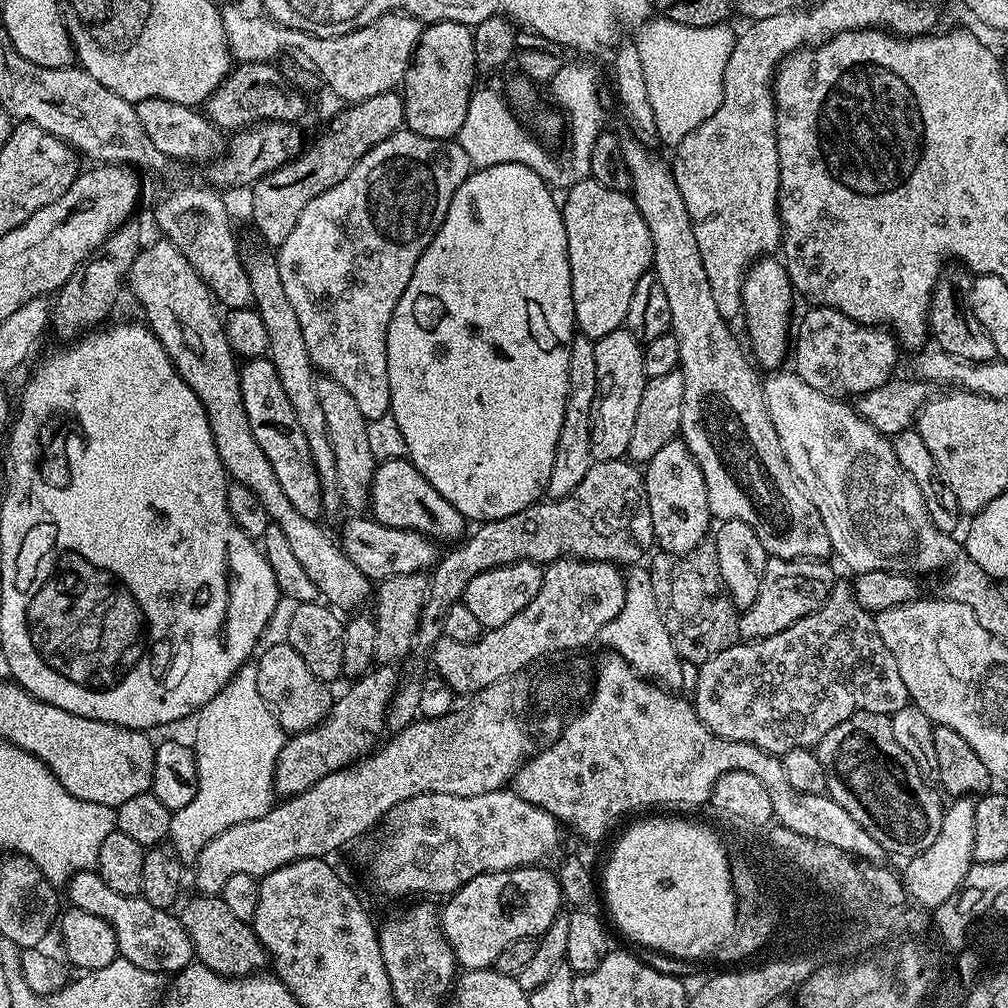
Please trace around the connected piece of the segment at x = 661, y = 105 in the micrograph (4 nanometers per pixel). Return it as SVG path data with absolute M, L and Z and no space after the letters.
M663 18L649 19L639 25L640 37L635 37L638 54L642 54L642 70L646 74L646 94L650 94L650 106L654 106L656 119L656 135L659 143L675 146L690 134L722 102L722 78L726 74L726 62L730 62L730 50L734 50L737 33L728 29L727 23L714 26L682 26L673 20Z

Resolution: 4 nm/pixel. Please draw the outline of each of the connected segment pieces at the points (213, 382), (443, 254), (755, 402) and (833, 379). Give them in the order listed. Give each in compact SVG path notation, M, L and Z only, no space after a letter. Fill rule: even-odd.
M157 238L149 248L148 245L141 247L138 258L134 258L134 266L130 266L128 271L126 288L140 303L145 316L143 319L162 342L178 374L198 394L210 422L214 444L218 446L218 454L229 477L235 483L254 490L258 498L262 498L269 521L276 524L282 534L286 534L298 562L302 562L306 574L310 574L314 586L318 586L320 596L333 609L363 609L364 603L367 600L369 603L373 595L373 581L362 574L354 562L350 562L333 533L331 536L326 529L319 528L321 525L317 521L307 520L298 514L298 510L294 510L290 498L286 498L282 486L278 486L270 458L266 458L262 446L258 446L258 438L254 438L254 430L250 430L250 418L246 418L246 406L242 402L240 389L241 365L224 333L221 313L216 313L217 301L204 284L204 279L196 273L196 268L190 266L178 246Z
M499 164L469 172L466 182L458 186L448 207L442 226L434 234L430 246L418 258L410 286L402 290L402 298L394 306L390 326L386 330L386 370L390 374L390 415L398 422L402 438L406 438L406 456L424 475L426 482L464 515L465 521L483 522L510 518L518 510L526 510L545 495L550 466L554 466L554 450L558 446L558 430L568 397L568 346L576 328L576 315L572 301L572 275L568 257L568 239L564 213L558 200L552 197L553 189L530 166Z
M635 138L625 139L622 147L624 161L629 174L632 175L630 195L650 230L652 268L658 282L662 282L662 290L666 290L672 319L671 333L678 338L680 368L684 373L679 435L706 478L706 494L713 517L720 522L746 522L746 526L750 526L754 534L758 534L769 557L777 556L783 560L831 557L832 543L830 534L826 534L822 514L818 514L814 502L786 462L786 454L782 454L782 442L778 442L778 430L774 430L774 422L770 422L770 414L764 401L764 389L761 381L756 381L757 369L746 352L744 357L735 334L728 329L728 324L724 321L727 320L725 313L718 310L714 294L710 294L710 278L706 278L706 270L702 267L702 254L698 254L698 242L694 239L690 214L686 210L686 202L682 202L678 182L674 182L669 161L659 160L652 153L651 147L641 144Z
M812 306L809 309L800 320L800 329L797 332L795 329L794 332L794 370L802 378L802 382L806 382L806 386L814 386L814 390L827 396L857 398L893 379L895 372L892 371L896 368L896 359L902 353L902 348L891 331L880 326L859 324L837 308Z

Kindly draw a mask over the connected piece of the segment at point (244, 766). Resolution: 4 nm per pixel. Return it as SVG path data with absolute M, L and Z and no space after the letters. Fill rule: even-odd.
M249 662L236 671L236 676L206 706L195 713L196 720L196 769L198 770L198 790L188 803L188 856L195 862L202 854L206 842L210 842L222 830L235 824L250 822L254 818L262 818L274 807L274 770L278 762L278 754L282 750L286 733L276 721L276 716L268 709L268 703L258 694L258 674L255 663Z

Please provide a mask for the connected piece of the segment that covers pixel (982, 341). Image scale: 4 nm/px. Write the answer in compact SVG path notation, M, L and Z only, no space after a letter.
M945 271L932 291L932 305L928 311L930 336L933 341L936 339L935 347L939 351L949 352L952 356L968 360L972 364L985 364L997 359L994 341L990 334L986 334L982 322L978 322L968 302L968 296L972 293L973 277L967 271L959 271Z

